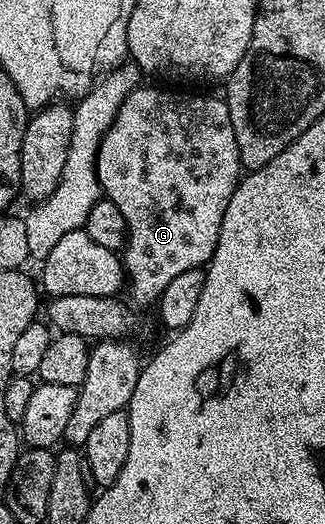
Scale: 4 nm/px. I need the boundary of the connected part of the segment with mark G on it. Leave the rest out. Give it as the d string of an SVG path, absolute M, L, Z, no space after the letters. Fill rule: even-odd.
M139 87L124 99L112 127L102 137L96 159L101 192L124 215L126 243L120 256L128 278L129 300L135 306L153 306L176 275L209 265L220 239L224 211L228 211L228 203L244 173L225 96L146 88Z

